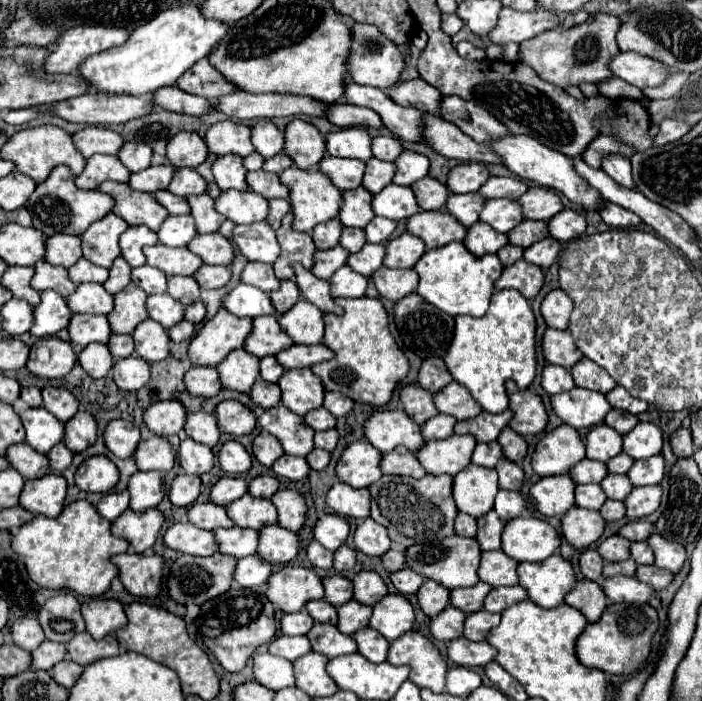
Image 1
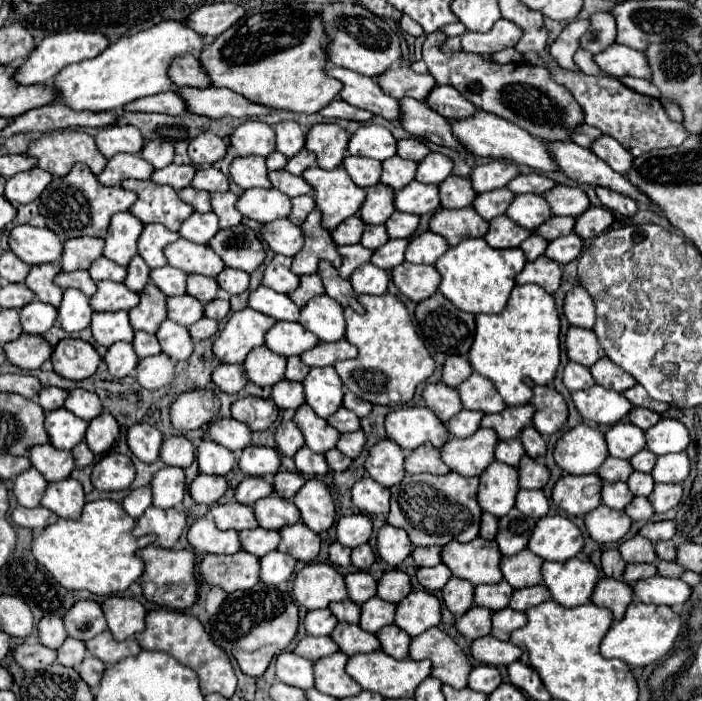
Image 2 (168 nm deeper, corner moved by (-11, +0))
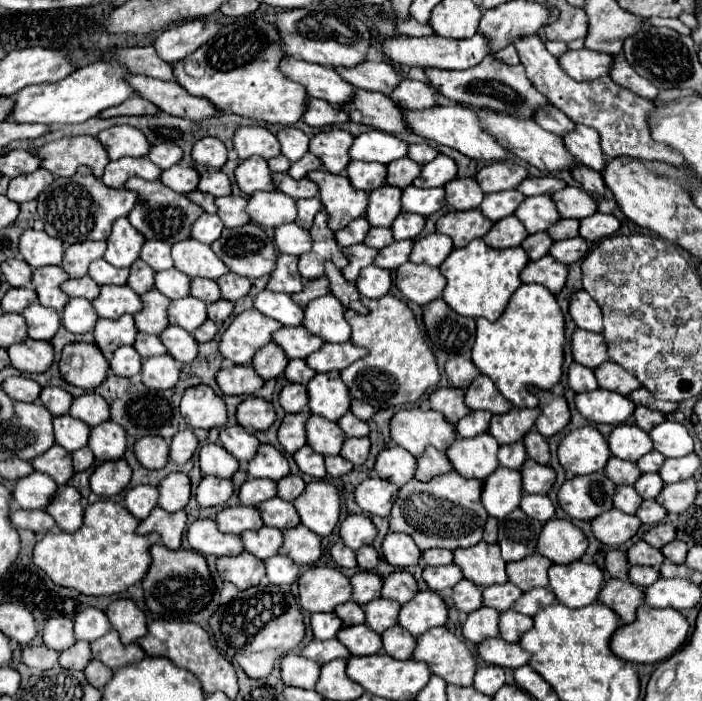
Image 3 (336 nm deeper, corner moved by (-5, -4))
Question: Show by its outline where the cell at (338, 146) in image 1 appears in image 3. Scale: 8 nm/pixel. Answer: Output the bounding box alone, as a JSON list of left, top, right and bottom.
[349,129,409,165]

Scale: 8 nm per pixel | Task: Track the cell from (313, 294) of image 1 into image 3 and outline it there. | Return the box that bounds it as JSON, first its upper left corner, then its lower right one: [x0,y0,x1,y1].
[325,263,365,313]

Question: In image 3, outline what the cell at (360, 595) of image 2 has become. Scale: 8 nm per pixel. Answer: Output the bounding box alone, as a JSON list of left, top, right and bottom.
[351,571,383,605]

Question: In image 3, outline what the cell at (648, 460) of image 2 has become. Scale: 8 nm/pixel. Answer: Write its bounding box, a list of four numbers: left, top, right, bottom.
[637,451,665,473]

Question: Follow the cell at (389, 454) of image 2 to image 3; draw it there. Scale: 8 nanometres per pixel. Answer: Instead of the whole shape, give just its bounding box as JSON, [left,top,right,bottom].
[375,445,417,487]

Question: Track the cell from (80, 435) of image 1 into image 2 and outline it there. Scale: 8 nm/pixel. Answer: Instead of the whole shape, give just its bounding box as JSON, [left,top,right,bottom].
[85,413,119,455]

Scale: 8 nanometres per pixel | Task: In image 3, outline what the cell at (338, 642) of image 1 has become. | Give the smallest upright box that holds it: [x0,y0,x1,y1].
[337,625,383,655]

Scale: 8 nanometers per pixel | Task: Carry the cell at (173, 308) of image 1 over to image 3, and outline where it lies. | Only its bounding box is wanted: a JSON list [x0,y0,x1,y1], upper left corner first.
[169,297,207,333]

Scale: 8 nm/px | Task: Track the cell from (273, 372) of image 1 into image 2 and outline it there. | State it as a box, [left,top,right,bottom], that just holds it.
[285,357,309,381]

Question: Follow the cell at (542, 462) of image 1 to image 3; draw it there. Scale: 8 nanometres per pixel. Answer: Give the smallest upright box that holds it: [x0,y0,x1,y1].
[559,425,611,475]

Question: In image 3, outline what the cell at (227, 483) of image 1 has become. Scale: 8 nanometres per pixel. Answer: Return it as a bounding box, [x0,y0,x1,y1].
[239,479,277,505]

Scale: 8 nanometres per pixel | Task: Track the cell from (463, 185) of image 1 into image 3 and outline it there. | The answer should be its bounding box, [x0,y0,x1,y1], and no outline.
[477,161,527,193]

